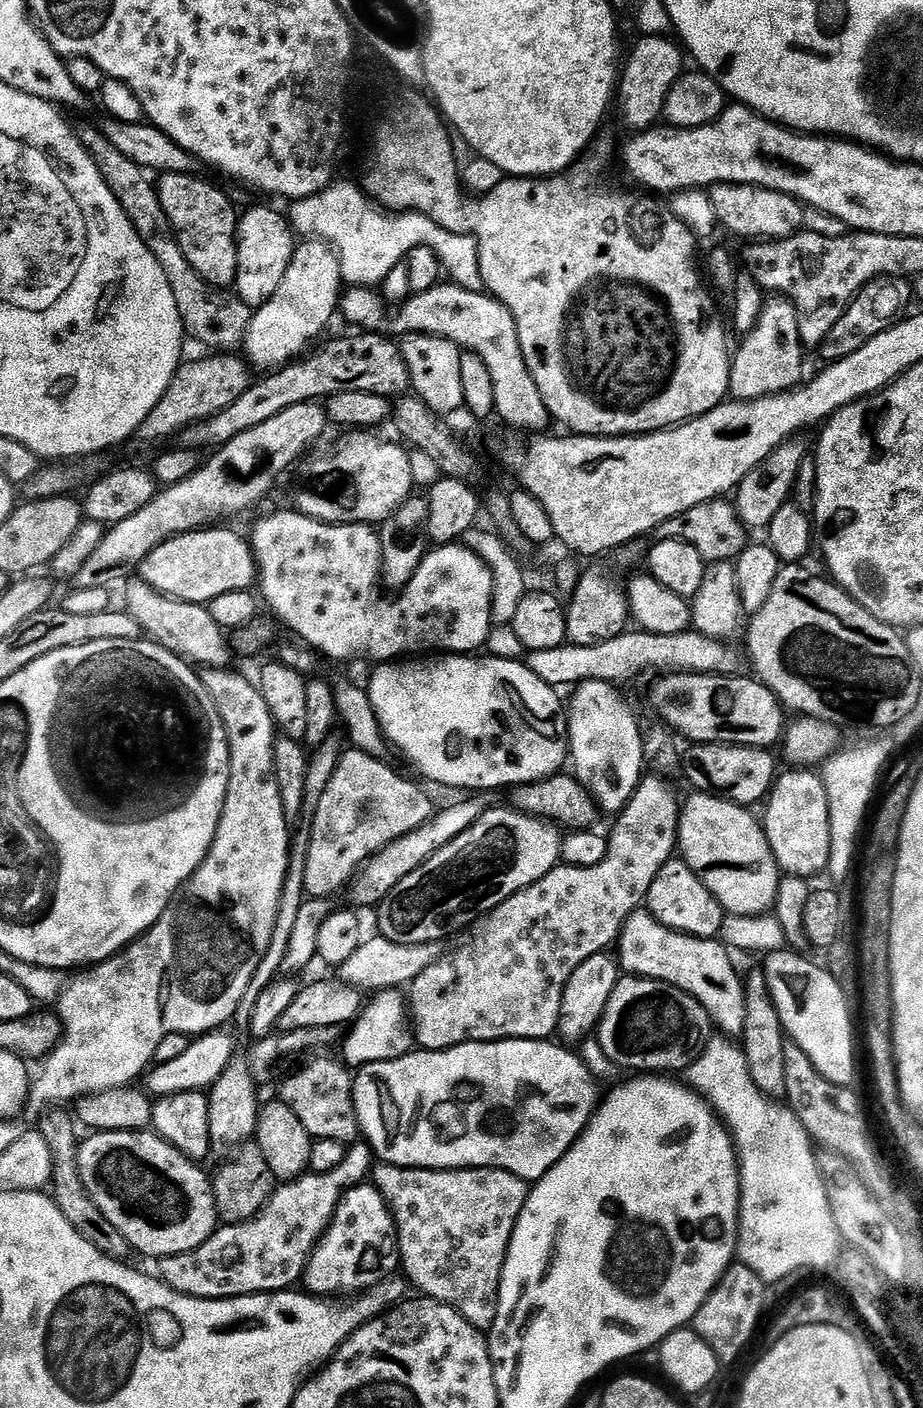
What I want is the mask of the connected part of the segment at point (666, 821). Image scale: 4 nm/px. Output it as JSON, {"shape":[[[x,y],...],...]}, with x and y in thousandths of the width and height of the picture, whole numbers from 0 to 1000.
{"shape":[[[699,550],[692,558],[687,561],[687,564],[678,570],[678,572],[666,580],[667,586],[663,591],[658,592],[659,603],[657,609],[648,615],[618,615],[613,613],[606,613],[602,616],[595,618],[583,626],[570,629],[570,632],[561,632],[548,641],[544,641],[534,648],[523,654],[524,660],[508,669],[504,673],[495,675],[491,679],[481,681],[471,681],[470,684],[459,688],[445,697],[444,704],[441,705],[440,710],[444,714],[444,724],[449,728],[449,739],[456,745],[465,747],[478,747],[484,744],[491,744],[497,741],[531,741],[540,739],[592,739],[603,735],[607,729],[607,718],[609,717],[609,706],[613,703],[613,697],[618,697],[618,692],[635,683],[644,678],[662,674],[671,668],[672,662],[676,659],[677,655],[688,649],[689,647],[701,640],[704,629],[709,629],[709,624],[722,615],[724,612],[729,610],[730,606],[735,602],[735,590],[737,588],[737,574],[732,565],[728,563],[728,560],[723,553],[712,550]]]}

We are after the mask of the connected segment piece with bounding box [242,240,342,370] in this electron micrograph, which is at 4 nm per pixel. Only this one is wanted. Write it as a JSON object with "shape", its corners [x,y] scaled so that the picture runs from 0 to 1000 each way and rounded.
{"shape":[[[346,171],[326,173],[314,189],[310,189],[310,197],[306,197],[301,206],[273,222],[262,244],[268,258],[274,262],[298,263],[322,255],[335,246],[333,244],[359,229],[360,224],[365,224],[369,210],[368,190],[359,177]]]}

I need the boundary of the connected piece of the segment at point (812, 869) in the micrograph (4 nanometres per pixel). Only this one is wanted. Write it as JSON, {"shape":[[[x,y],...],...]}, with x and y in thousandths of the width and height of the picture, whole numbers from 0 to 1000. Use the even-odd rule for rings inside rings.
{"shape":[[[858,547],[842,550],[836,562],[830,566],[832,575],[826,579],[828,594],[846,620],[881,624],[897,615],[899,604],[899,572],[893,555],[880,547]]]}

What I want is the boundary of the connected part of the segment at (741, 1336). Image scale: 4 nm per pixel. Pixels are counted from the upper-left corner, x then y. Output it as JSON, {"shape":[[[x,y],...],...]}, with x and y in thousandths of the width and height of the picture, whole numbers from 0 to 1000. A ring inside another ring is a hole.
{"shape":[[[801,896],[794,897],[750,935],[749,942],[762,950],[765,956],[774,959],[781,969],[795,968],[805,962],[806,957],[814,953],[823,940],[823,934],[828,932],[828,915],[830,910],[821,908],[817,902]]]}

